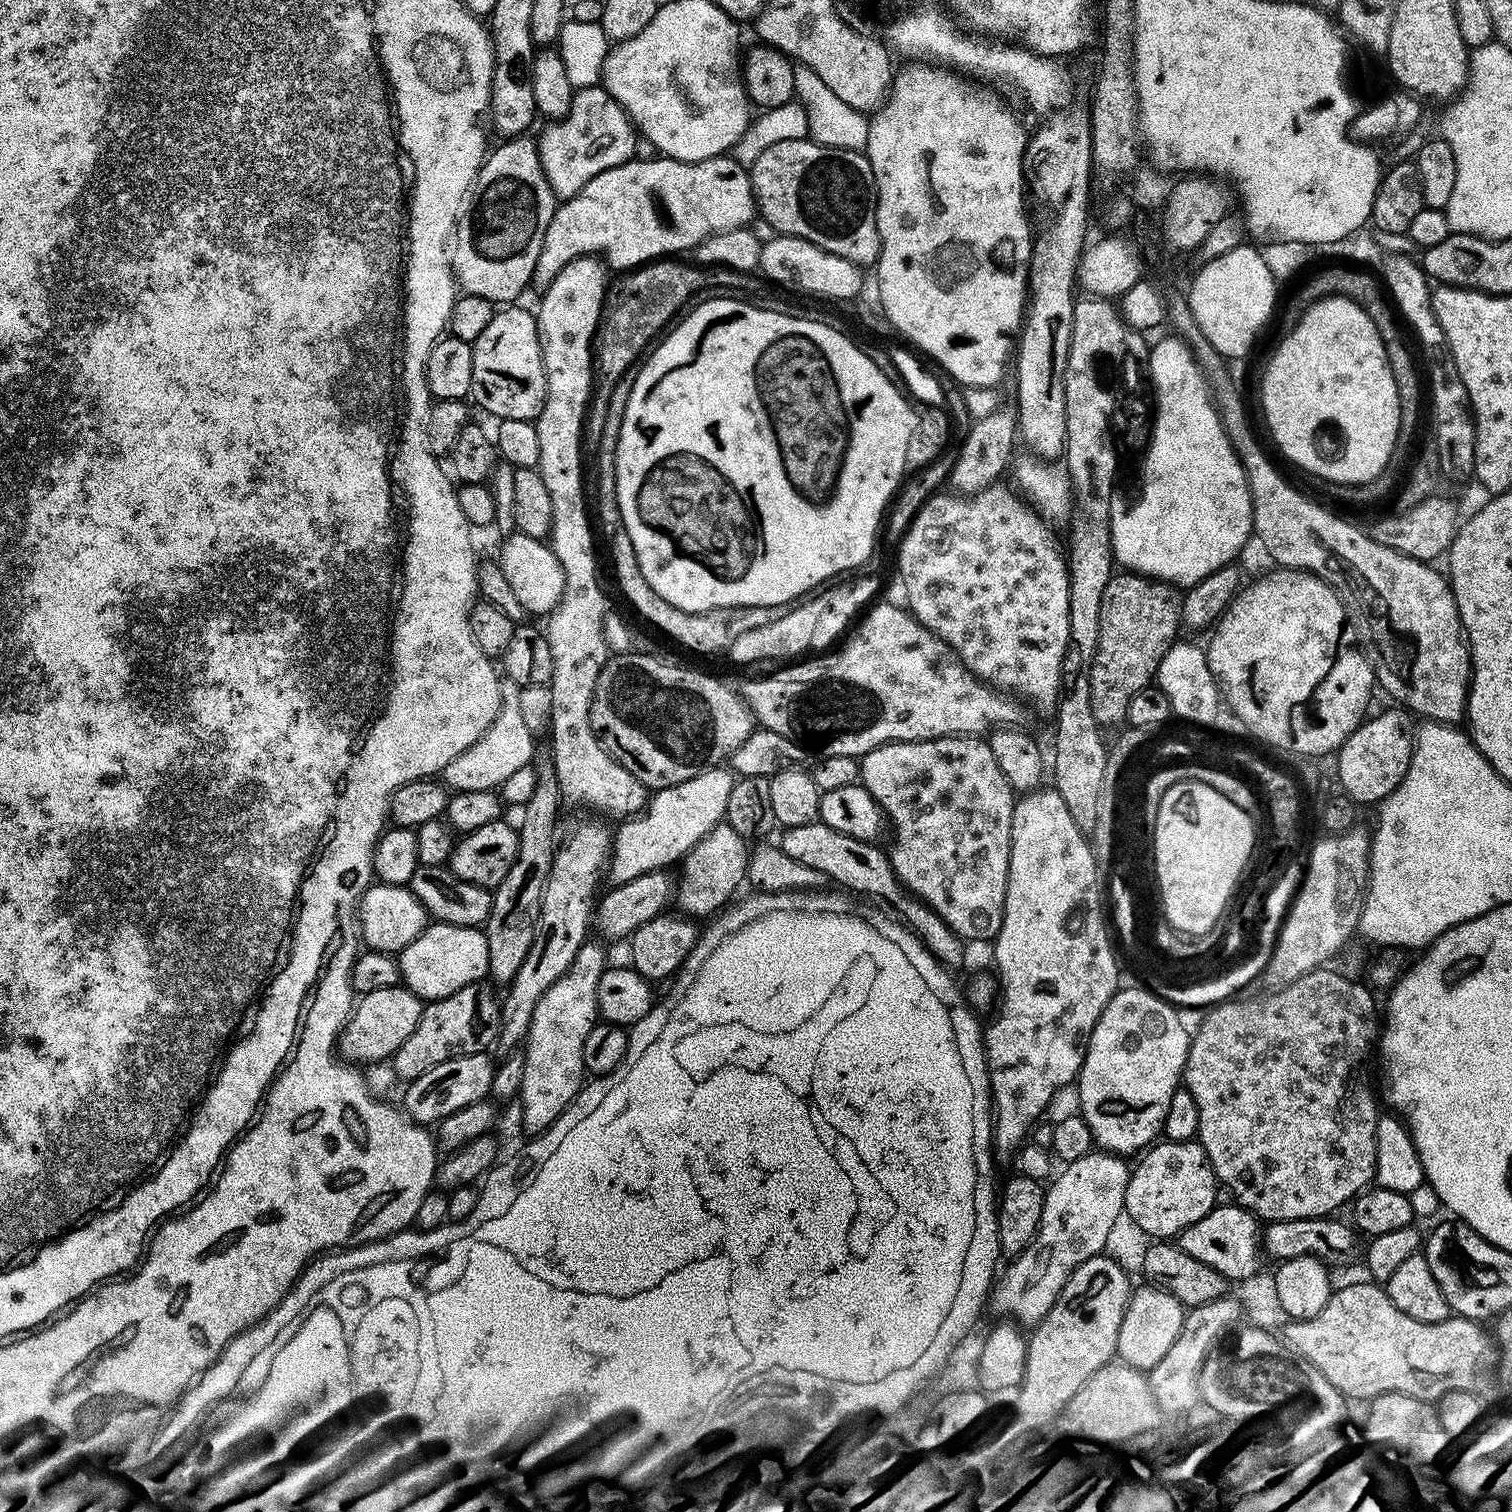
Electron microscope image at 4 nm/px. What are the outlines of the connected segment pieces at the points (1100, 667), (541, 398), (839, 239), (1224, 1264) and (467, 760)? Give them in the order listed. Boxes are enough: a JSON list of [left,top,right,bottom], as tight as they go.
[[1089,570,1182,726],[471,306,548,420],[750,138,880,265],[1178,1202,1262,1282],[442,691,534,792]]

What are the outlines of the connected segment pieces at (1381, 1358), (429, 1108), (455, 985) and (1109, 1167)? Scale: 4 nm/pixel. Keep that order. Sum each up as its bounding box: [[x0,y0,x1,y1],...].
[[1282,1282,1498,1404],[402,1052,494,1126],[398,922,488,1002],[990,1150,1130,1326]]

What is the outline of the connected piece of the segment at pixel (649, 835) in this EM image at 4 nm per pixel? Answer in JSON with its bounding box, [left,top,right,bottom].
[606,766,735,884]

